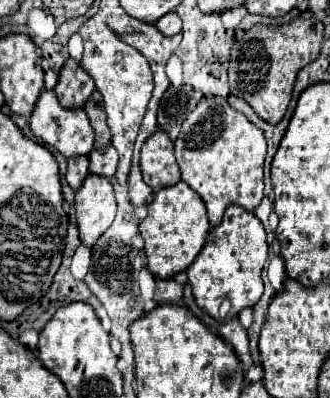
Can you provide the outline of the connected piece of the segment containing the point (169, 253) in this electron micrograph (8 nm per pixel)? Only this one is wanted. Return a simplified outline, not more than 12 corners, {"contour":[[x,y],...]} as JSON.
{"contour":[[178,182],[140,222],[146,268],[162,280],[206,244],[204,202]]}

